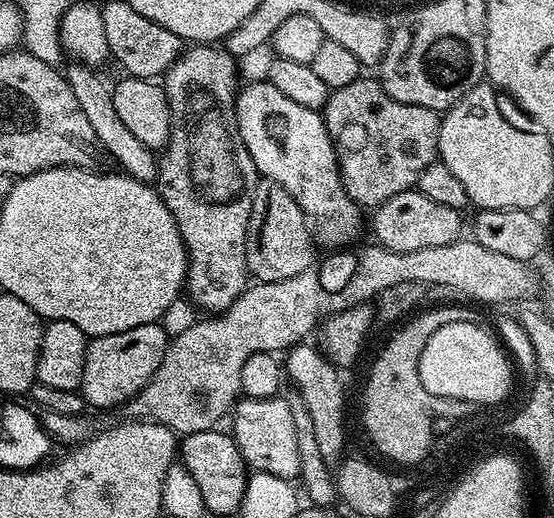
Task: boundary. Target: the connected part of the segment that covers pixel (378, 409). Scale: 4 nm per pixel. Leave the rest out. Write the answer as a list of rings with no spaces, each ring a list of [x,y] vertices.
[[[434,306],[429,310],[411,315],[401,327],[394,330],[399,332],[391,334],[390,341],[379,350],[378,357],[370,368],[370,377],[366,380],[366,393],[362,396],[362,424],[366,427],[371,442],[383,452],[387,461],[391,462],[395,457],[414,461],[414,457],[422,455],[423,449],[426,448],[433,419],[437,419],[437,416],[451,416],[462,410],[459,403],[449,404],[449,401],[431,399],[431,396],[423,392],[421,384],[418,383],[420,379],[418,363],[420,354],[424,354],[424,346],[428,346],[428,338],[432,338],[432,334],[436,334],[436,330],[440,330],[443,326],[461,320],[462,312],[457,308],[456,306]]]

